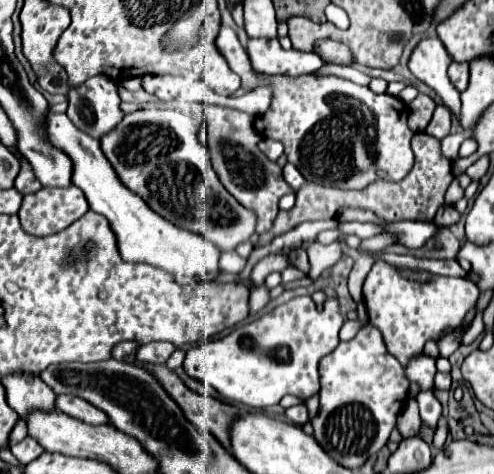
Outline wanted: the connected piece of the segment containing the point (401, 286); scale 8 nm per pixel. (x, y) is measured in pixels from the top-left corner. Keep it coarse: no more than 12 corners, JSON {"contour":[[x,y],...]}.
{"contour":[[376,261],[370,323],[406,365],[478,301],[468,277],[410,281]]}

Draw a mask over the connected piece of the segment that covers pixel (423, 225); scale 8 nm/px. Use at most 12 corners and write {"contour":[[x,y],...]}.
{"contour":[[398,221],[386,231],[402,245],[416,249],[438,229],[428,221]]}

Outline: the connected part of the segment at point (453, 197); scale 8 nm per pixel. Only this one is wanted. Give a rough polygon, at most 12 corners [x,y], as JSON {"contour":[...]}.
{"contour":[[454,179],[446,191],[446,205],[464,197],[464,189]]}

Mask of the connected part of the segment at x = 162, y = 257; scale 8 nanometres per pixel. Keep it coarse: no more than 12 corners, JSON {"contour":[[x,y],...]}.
{"contour":[[64,113],[48,137],[104,215],[124,261],[170,275],[220,273],[218,247],[120,185],[100,143]]}

